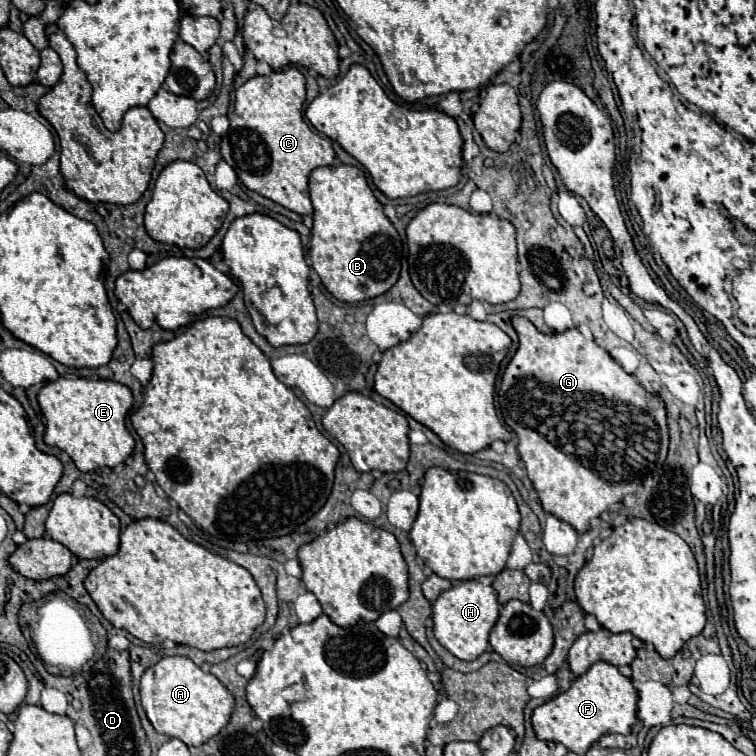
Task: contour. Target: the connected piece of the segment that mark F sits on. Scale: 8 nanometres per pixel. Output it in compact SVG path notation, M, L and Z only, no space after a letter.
M597 661L585 675L573 679L571 687L551 701L533 709L531 723L539 739L563 743L569 751L585 755L585 751L607 733L629 733L637 721L637 691L631 679L623 677L615 665Z

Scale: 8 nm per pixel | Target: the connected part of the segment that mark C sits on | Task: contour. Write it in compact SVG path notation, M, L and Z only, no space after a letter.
M295 67L275 71L269 77L255 75L245 81L235 95L235 111L229 115L229 129L221 137L221 155L233 167L243 185L283 207L295 211L299 215L313 215L313 205L307 191L309 173L315 167L331 165L335 161L335 153L331 141L317 135L303 119L303 103L305 103L305 77Z

